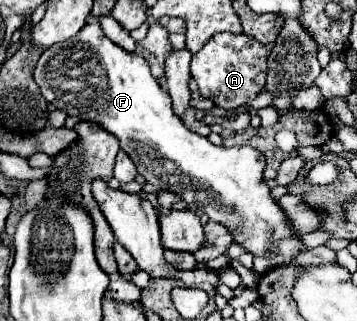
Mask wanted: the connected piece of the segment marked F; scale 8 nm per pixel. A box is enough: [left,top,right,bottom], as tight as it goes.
[35,22,307,266]

